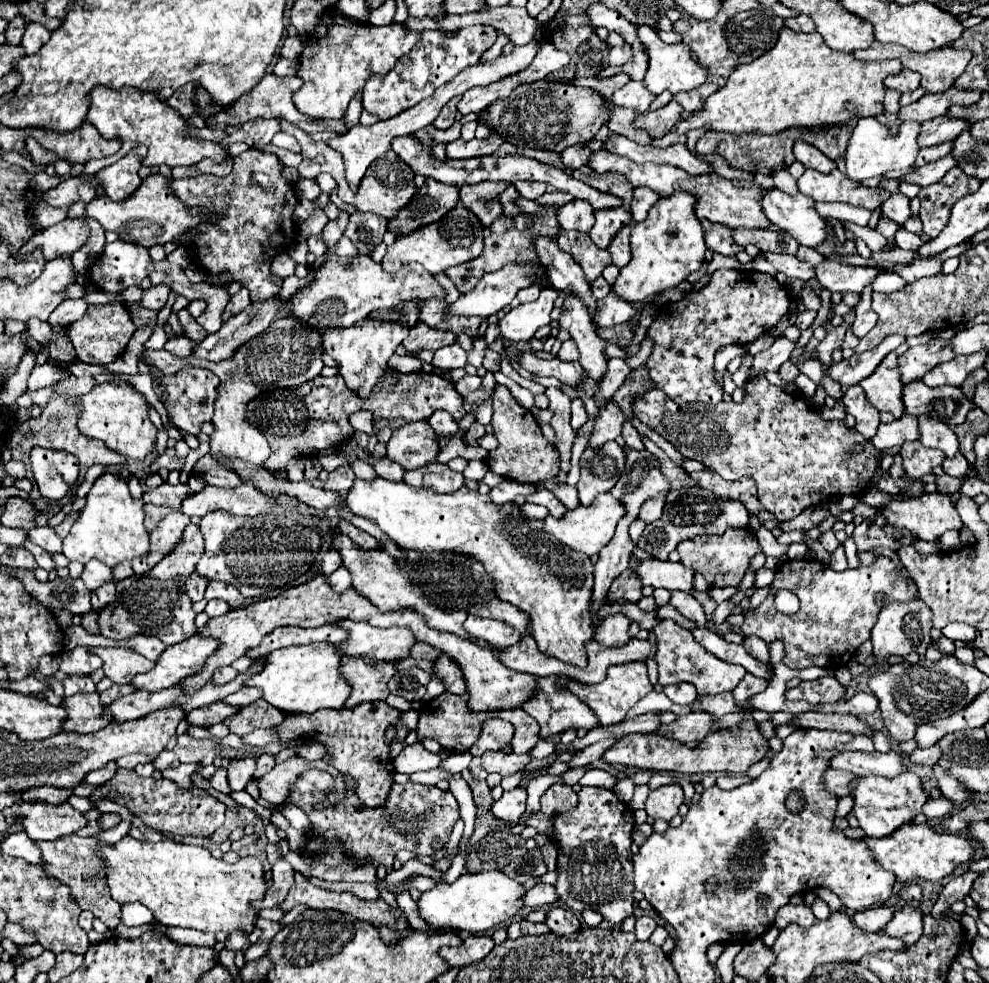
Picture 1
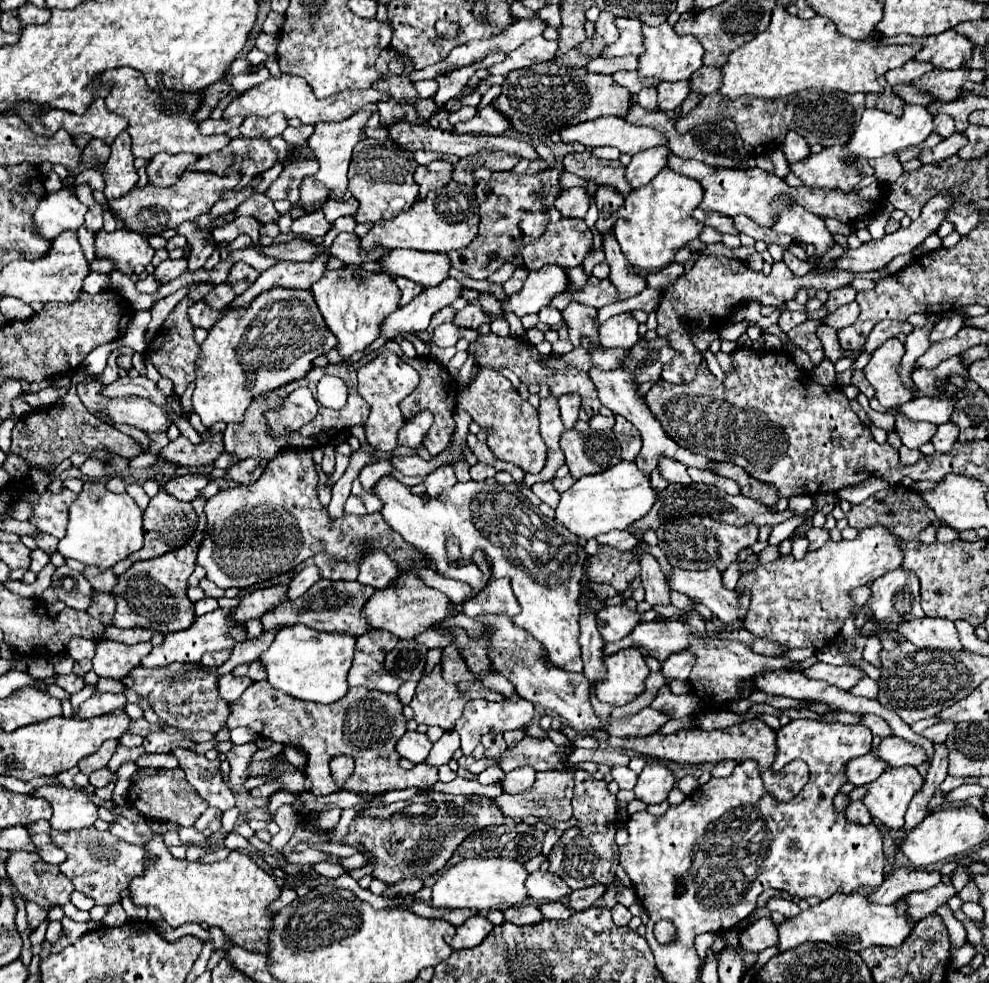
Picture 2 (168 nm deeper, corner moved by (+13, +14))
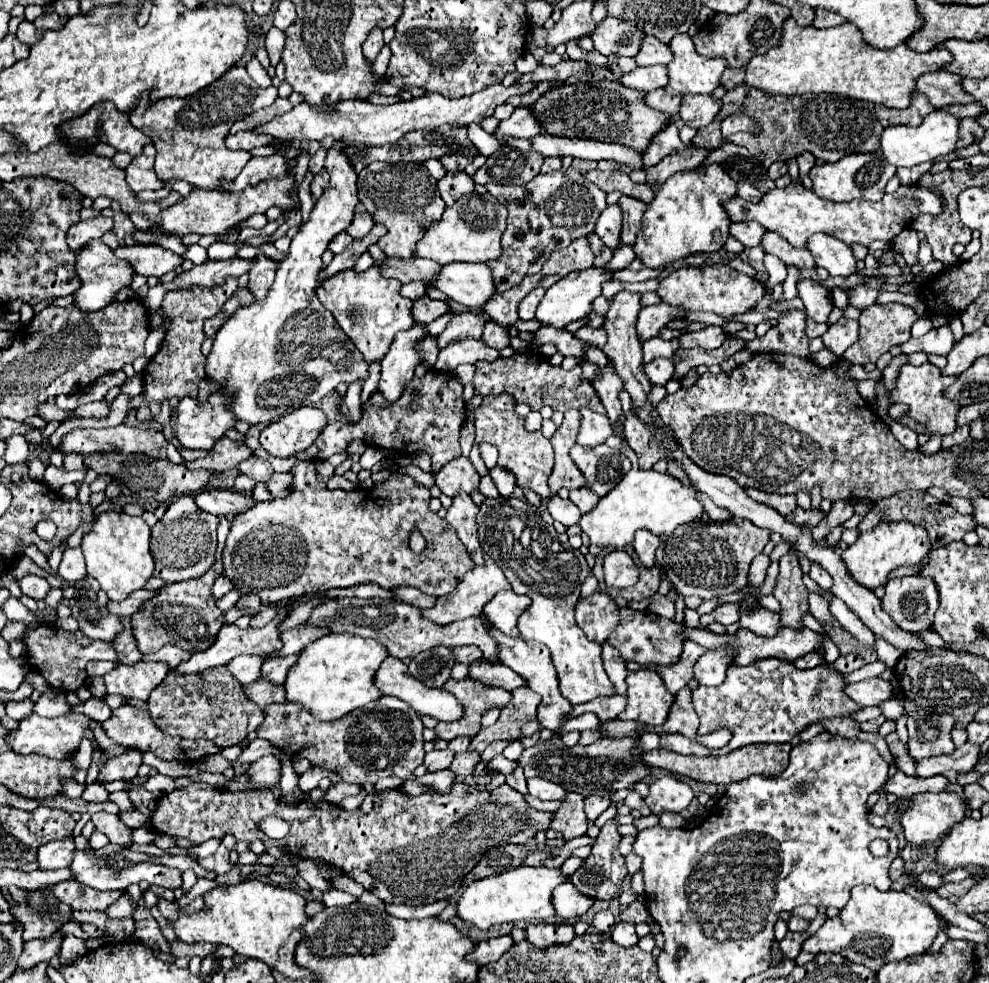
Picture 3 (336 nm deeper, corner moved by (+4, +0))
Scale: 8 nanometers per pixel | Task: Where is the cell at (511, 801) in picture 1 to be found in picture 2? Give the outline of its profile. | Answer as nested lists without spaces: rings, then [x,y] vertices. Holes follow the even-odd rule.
[[[513,769],[503,777],[501,787],[503,787],[503,793],[515,795],[529,789],[533,781],[535,781],[535,769]]]

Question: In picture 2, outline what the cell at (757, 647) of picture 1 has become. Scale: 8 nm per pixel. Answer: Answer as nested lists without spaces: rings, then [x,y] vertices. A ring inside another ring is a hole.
[[[671,567],[667,581],[673,591],[693,597],[709,607],[711,613],[727,627],[735,625],[747,613],[749,599],[737,595],[735,591],[727,591],[721,583],[721,573],[713,567],[705,571],[685,571]]]

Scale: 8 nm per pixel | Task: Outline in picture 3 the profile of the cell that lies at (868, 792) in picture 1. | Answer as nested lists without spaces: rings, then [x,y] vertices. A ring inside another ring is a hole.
[[[918,793],[912,795],[912,807],[900,817],[900,825],[904,827],[904,837],[908,843],[916,847],[928,847],[940,837],[948,835],[954,825],[962,823],[966,817],[968,805],[964,797],[956,793]]]

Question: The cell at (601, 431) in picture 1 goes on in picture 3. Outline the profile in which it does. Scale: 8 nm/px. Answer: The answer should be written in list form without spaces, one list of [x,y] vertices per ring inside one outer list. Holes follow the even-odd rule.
[[[526,351],[526,353],[516,353],[508,359],[498,359],[494,363],[478,361],[476,363],[476,375],[474,375],[474,393],[480,397],[488,395],[498,395],[498,393],[508,393],[516,399],[516,403],[528,403],[532,411],[540,411],[542,405],[552,407],[554,411],[568,411],[572,407],[588,407],[596,413],[606,413],[592,383],[588,383],[582,377],[580,365],[576,365],[570,371],[564,371],[562,367],[550,365],[546,359],[542,359],[540,351]]]

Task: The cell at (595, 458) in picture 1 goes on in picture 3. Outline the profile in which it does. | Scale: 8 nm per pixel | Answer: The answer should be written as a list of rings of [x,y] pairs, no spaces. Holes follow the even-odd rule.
[[[576,445],[570,451],[570,457],[586,477],[588,489],[592,489],[598,497],[604,497],[608,491],[612,491],[620,483],[622,475],[630,471],[630,459],[620,449],[608,445]]]

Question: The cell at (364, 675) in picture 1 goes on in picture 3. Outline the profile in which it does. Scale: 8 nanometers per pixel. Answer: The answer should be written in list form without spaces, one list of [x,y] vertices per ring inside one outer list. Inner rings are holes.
[[[388,657],[382,663],[382,667],[378,669],[378,675],[376,675],[376,683],[384,695],[392,695],[392,697],[398,697],[398,699],[410,703],[414,707],[414,711],[418,711],[418,715],[430,715],[438,721],[456,721],[456,719],[462,719],[462,715],[464,715],[464,705],[450,691],[426,687],[420,679],[410,675],[408,667],[396,657]]]

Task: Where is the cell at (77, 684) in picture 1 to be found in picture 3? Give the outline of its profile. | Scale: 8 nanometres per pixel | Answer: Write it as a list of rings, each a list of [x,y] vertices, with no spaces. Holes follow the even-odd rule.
[[[96,697],[84,701],[82,705],[76,705],[74,711],[84,713],[84,715],[88,715],[90,719],[94,719],[98,723],[102,723],[102,721],[106,721],[110,717],[110,707],[102,699],[96,699]]]

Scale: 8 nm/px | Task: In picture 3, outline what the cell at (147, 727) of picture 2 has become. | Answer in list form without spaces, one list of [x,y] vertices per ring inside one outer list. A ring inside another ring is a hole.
[[[124,705],[124,707],[118,707],[116,711],[112,711],[112,717],[106,723],[102,723],[102,729],[118,745],[136,747],[140,751],[152,751],[156,757],[160,757],[164,761],[198,763],[206,755],[220,753],[220,747],[214,747],[214,743],[208,741],[208,739],[182,739],[182,737],[172,737],[172,735],[160,731],[156,727],[156,723],[152,721],[152,717],[150,717],[148,711],[138,709],[138,707],[132,707],[132,705]]]

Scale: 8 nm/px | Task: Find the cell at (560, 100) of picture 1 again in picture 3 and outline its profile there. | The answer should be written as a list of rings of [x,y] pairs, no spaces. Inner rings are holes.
[[[580,81],[576,85],[556,87],[540,97],[538,103],[532,105],[532,111],[538,113],[542,129],[550,135],[620,143],[640,153],[650,145],[652,137],[670,123],[668,115],[664,115],[662,111],[654,111],[644,103],[642,91],[630,89],[618,81]]]

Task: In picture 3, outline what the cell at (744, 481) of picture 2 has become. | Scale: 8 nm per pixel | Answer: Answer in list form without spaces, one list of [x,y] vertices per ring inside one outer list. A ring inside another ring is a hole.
[[[746,489],[746,493],[760,503],[766,503],[770,507],[774,507],[780,515],[790,515],[796,509],[796,495],[770,495],[758,489]]]

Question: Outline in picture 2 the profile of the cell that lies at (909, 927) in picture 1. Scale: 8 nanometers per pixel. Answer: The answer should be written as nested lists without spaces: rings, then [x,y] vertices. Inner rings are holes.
[[[939,883],[933,889],[927,891],[913,891],[909,895],[905,895],[905,905],[907,905],[907,917],[909,921],[921,921],[923,917],[927,917],[929,913],[937,911],[939,905],[947,903],[947,899],[951,895],[955,895],[955,887],[947,885],[947,883]]]

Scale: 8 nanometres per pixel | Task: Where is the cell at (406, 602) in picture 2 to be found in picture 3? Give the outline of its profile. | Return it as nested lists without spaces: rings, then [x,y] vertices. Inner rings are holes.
[[[486,555],[484,561],[486,563],[482,567],[474,567],[472,571],[468,571],[452,593],[448,593],[446,597],[440,597],[438,603],[436,603],[436,607],[422,611],[422,615],[426,615],[426,619],[430,619],[434,623],[440,623],[440,625],[462,621],[462,619],[468,619],[468,617],[476,617],[476,615],[480,615],[480,611],[484,609],[484,605],[494,599],[494,595],[498,591],[510,589],[510,583],[508,583],[506,575],[502,573],[500,565],[490,555]]]

